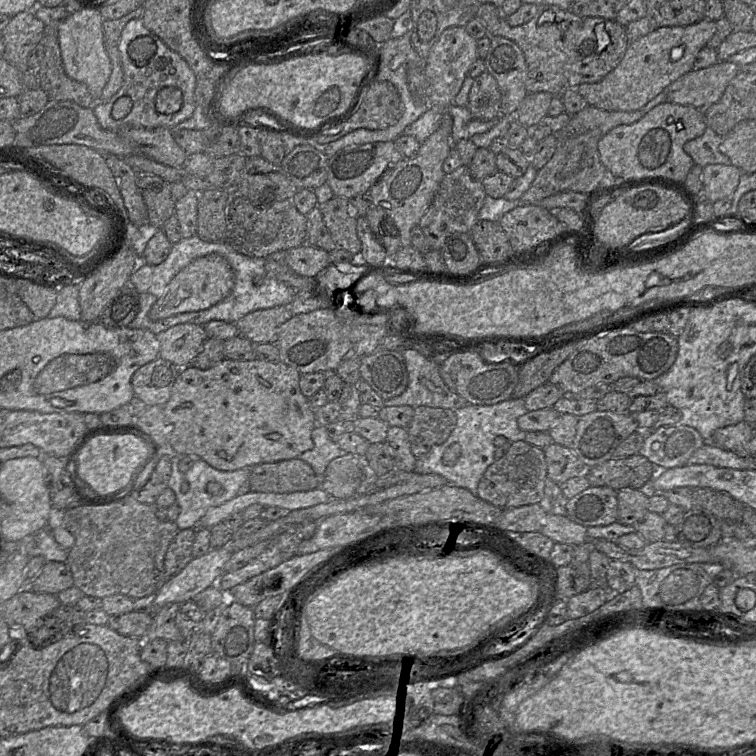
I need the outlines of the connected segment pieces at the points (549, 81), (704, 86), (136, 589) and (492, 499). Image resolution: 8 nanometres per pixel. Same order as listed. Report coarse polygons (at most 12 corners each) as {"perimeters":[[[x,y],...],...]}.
{"perimeters":[[[482,3],[488,35],[527,63],[527,92],[554,95],[601,81],[629,45],[616,20],[539,5],[510,26]],[[730,61],[692,69],[668,85],[667,102],[705,109],[739,72]],[[133,497],[62,513],[84,595],[147,597],[180,531]],[[512,442],[476,495],[499,508],[538,504],[543,449]]]}

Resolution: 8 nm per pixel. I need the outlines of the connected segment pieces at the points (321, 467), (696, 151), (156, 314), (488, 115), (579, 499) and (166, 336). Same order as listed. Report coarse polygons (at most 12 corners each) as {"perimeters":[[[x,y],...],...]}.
{"perimeters":[[[316,425],[313,449],[298,458],[323,476],[330,461],[344,452]],[[707,127],[686,142],[696,165],[731,164],[719,146],[724,137]],[[218,254],[174,276],[148,316],[208,309],[226,298],[234,273]],[[484,71],[473,80],[467,108],[483,121],[498,119],[501,93]],[[589,487],[567,501],[566,516],[585,529],[618,519],[617,494]],[[175,325],[156,336],[159,357],[190,365],[208,339],[203,325]]]}

